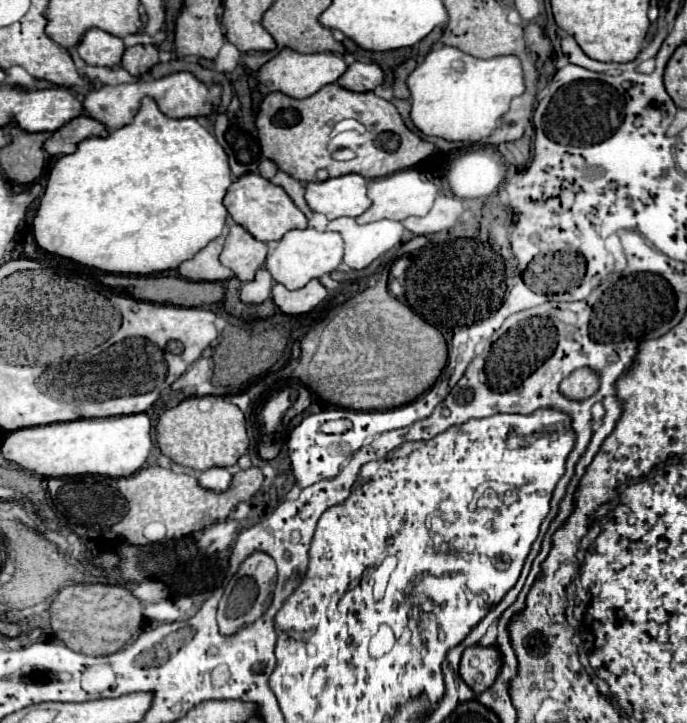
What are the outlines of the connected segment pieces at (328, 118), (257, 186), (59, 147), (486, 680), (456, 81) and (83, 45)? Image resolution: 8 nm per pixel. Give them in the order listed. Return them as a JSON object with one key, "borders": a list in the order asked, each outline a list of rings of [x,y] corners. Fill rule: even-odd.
{"borders":[[[[327,84],[305,100],[295,100],[287,94],[271,92],[263,98],[255,124],[263,156],[301,182],[313,182],[315,170],[319,168],[327,168],[333,178],[345,174],[361,174],[367,180],[383,178],[395,170],[413,168],[415,164],[429,158],[435,150],[431,142],[421,140],[403,124],[397,108],[391,102],[375,96],[373,92],[349,92],[339,84]],[[345,118],[357,118],[361,124],[365,124],[367,132],[355,134],[355,160],[335,162],[331,158],[331,150],[337,148],[337,140],[331,140],[329,132],[335,122]],[[289,120],[297,122],[289,124]]],[[[247,172],[241,178],[233,180],[231,190],[227,192],[227,198],[225,198],[225,206],[231,218],[261,242],[277,242],[279,238],[283,238],[283,234],[287,234],[287,230],[307,228],[305,214],[291,202],[291,198],[287,198],[287,192],[281,186],[275,186],[263,176],[253,172]]],[[[79,116],[79,118],[71,120],[69,124],[65,124],[63,128],[59,128],[59,130],[53,132],[53,136],[45,142],[45,152],[49,156],[73,154],[75,146],[79,142],[87,140],[89,136],[105,138],[107,136],[107,128],[101,122],[95,122],[89,116]]],[[[471,646],[463,652],[461,662],[459,662],[459,676],[477,694],[487,690],[493,684],[493,680],[497,678],[497,674],[499,674],[499,652],[497,652],[497,648],[493,648],[493,646],[489,646],[489,648]]],[[[451,46],[433,48],[427,54],[425,62],[419,64],[411,72],[411,76],[407,78],[407,86],[409,86],[411,98],[413,98],[413,104],[411,104],[413,124],[425,136],[437,136],[437,138],[445,138],[449,142],[465,142],[465,144],[477,144],[477,142],[483,142],[485,138],[489,138],[493,134],[493,130],[497,128],[497,122],[501,120],[501,116],[509,110],[509,102],[525,92],[523,70],[521,70],[519,58],[497,56],[497,58],[489,58],[489,60],[479,60],[479,58],[473,58]],[[456,61],[463,63],[462,71],[457,71],[452,67],[452,63]]],[[[91,28],[77,44],[77,52],[87,66],[117,68],[125,54],[125,44],[121,38],[107,34],[105,30]]]]}

